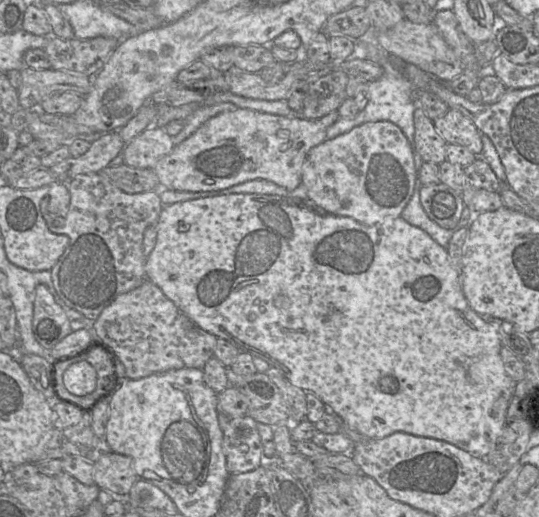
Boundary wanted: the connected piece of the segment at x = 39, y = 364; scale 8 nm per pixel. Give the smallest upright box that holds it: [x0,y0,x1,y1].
[20,353,64,403]

